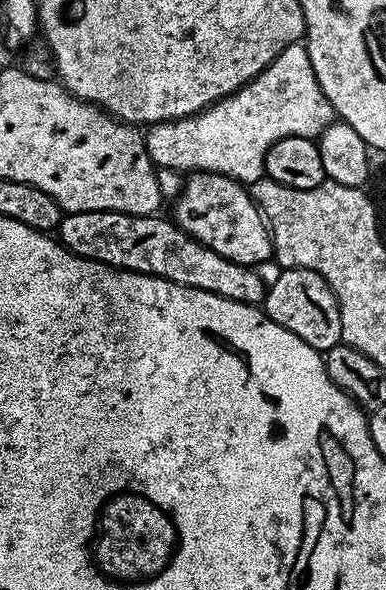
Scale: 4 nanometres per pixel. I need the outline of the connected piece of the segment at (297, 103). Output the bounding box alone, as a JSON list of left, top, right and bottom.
[145,42,336,184]

